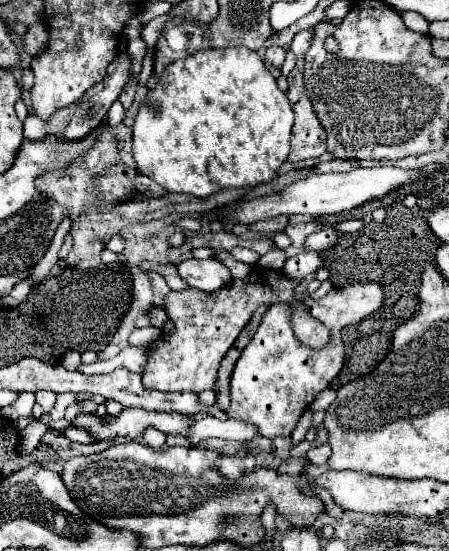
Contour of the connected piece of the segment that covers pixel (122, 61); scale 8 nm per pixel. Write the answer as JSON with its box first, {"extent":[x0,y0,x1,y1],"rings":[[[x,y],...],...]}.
{"extent":[24,54,130,142],"rings":[[[118,54],[110,66],[108,66],[108,74],[104,76],[104,80],[96,86],[92,86],[82,98],[78,98],[76,102],[72,102],[66,108],[58,108],[48,120],[42,120],[40,116],[36,116],[36,112],[30,112],[24,120],[24,138],[28,140],[44,140],[48,136],[54,136],[58,140],[66,140],[66,142],[74,142],[80,138],[86,138],[92,130],[96,130],[96,126],[100,126],[100,122],[106,120],[108,108],[112,106],[114,100],[118,100],[122,88],[126,86],[130,74],[130,58],[128,54]]]}

